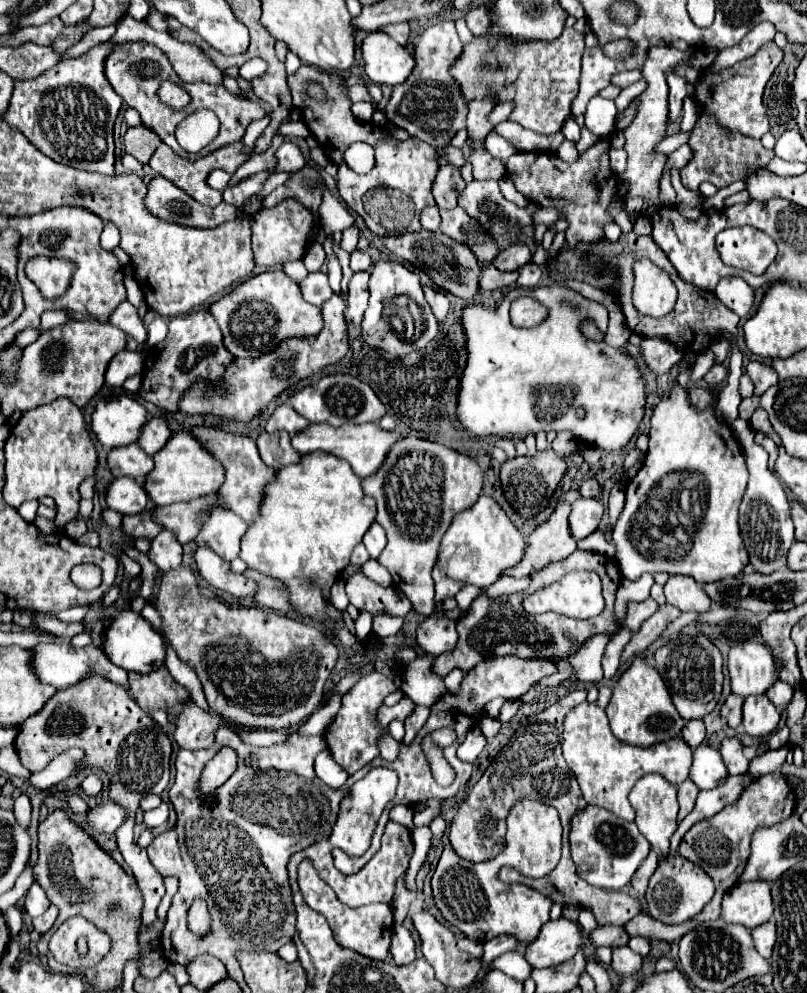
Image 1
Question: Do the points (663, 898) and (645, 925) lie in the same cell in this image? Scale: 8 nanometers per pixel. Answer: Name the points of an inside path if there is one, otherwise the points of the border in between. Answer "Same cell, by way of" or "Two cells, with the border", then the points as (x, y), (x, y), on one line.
Two cells, with the border (647, 913), (654, 920), (658, 920), (658, 922), (666, 925), (682, 924), (695, 919)

